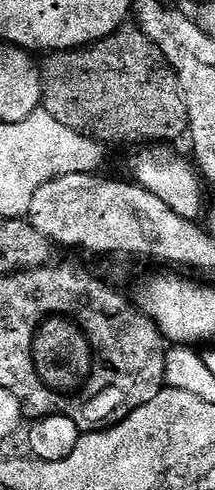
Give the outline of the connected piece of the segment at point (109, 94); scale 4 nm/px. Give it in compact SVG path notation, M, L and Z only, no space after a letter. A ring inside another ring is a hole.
M124 26L86 48L52 52L44 60L41 108L53 114L61 126L108 145L159 146L188 135L187 111L175 71L138 27Z

